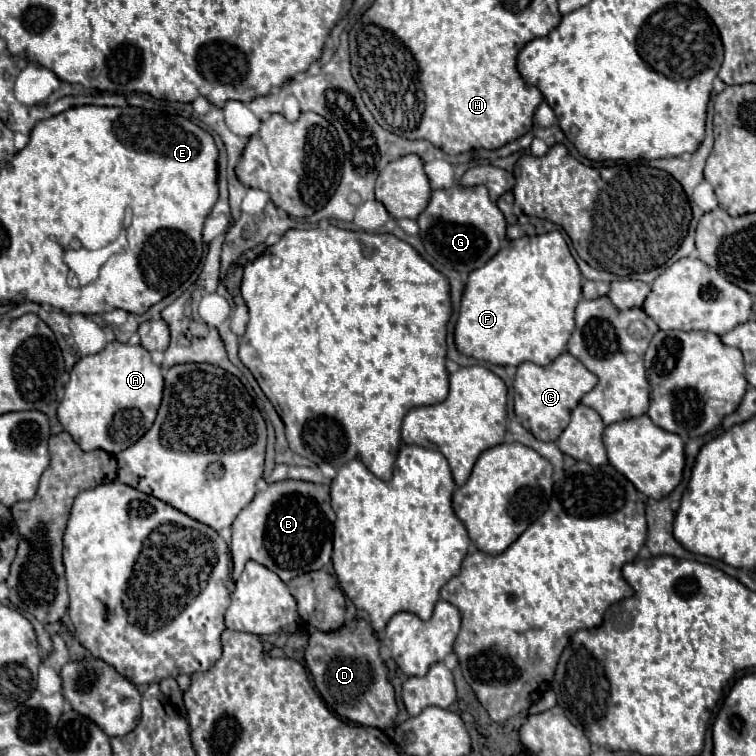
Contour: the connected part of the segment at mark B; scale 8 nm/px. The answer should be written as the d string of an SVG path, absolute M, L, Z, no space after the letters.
M301 480L269 484L265 492L255 494L253 502L241 510L231 526L233 580L238 580L249 560L273 570L283 582L325 568L331 562L333 552L333 522L335 512L329 504L329 486Z

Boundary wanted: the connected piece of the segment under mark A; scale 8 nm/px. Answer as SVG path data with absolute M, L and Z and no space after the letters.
M121 342L107 344L99 354L83 356L71 370L71 378L65 386L65 396L57 408L57 418L61 426L73 436L73 440L85 450L105 450L109 454L117 454L127 450L137 442L149 426L153 426L157 410L163 398L163 374L157 364L151 362L151 354L143 346L131 346Z

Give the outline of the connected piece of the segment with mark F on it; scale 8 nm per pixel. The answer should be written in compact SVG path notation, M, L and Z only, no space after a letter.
M555 230L541 236L523 236L511 240L483 268L477 268L469 274L455 326L457 350L465 356L499 366L519 366L521 362L547 366L567 348L567 340L575 328L575 306L579 304L579 298L581 270L573 260L561 232Z

